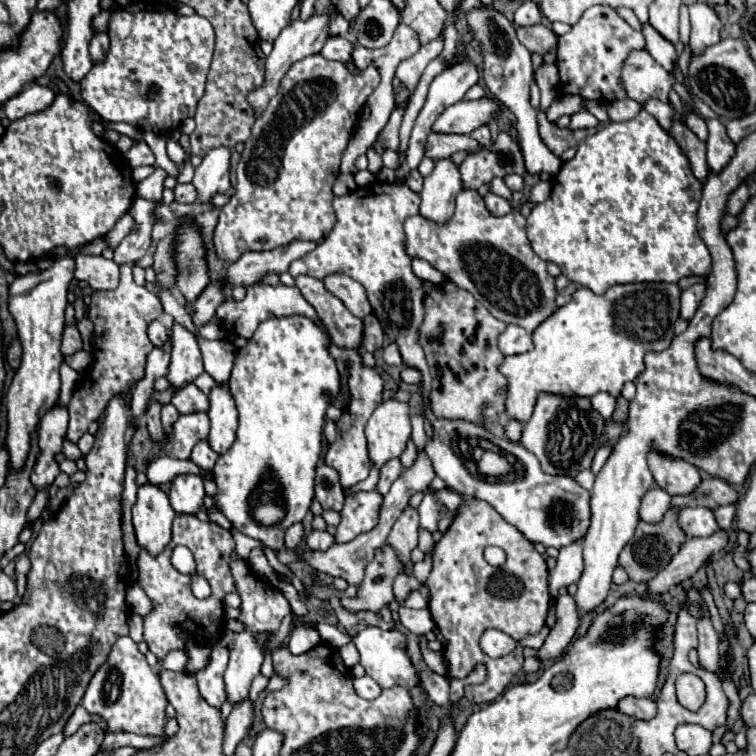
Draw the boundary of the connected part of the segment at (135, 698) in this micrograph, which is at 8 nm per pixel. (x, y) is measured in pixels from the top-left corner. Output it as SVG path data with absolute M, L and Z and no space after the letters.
M130 636L120 638L108 660L100 666L96 676L90 680L88 690L82 698L82 706L92 710L106 722L108 732L132 732L138 736L162 736L166 726L166 692L160 684L160 678L152 672L146 658L138 650L136 642Z

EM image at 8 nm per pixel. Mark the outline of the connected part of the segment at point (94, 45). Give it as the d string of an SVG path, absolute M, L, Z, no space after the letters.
M96 34L90 40L90 56L92 56L94 64L102 64L106 60L106 52L108 52L108 36Z

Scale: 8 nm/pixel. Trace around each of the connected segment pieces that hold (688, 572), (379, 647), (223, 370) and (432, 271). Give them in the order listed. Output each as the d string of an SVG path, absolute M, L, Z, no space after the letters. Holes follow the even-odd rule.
M718 530L716 536L710 538L688 538L680 552L670 560L670 564L664 570L660 570L652 580L646 582L646 594L662 596L672 586L692 578L698 572L698 568L708 560L708 556L722 550L726 542L728 534L722 530Z
M358 632L352 642L360 652L360 664L382 688L404 686L410 688L418 682L418 670L410 662L404 646L404 636L384 636L382 632ZM368 650L368 658L366 658Z
M198 336L200 350L204 356L204 370L218 382L224 384L232 372L236 346L228 340L206 340Z
M414 258L414 260L412 260L412 270L414 270L416 276L420 276L422 280L432 282L432 284L442 284L442 282L446 280L444 274L442 274L438 268L434 268L432 264L428 264L426 260L418 260L418 258Z

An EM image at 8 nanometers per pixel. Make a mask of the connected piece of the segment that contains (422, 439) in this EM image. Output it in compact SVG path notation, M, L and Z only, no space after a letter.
M420 414L412 416L412 440L414 440L418 452L422 452L424 444L428 442L428 436L426 436L426 430L424 430L424 418Z

